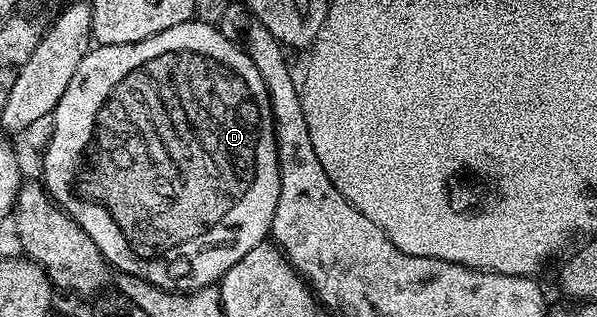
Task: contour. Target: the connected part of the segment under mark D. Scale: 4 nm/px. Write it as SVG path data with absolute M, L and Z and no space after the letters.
M192 19L177 23L177 27L169 27L157 35L149 35L149 39L141 39L137 43L96 44L85 55L85 59L81 59L81 67L77 67L73 79L69 79L69 87L65 87L65 95L61 95L57 103L52 123L52 137L41 153L41 184L52 202L74 219L85 235L93 239L93 243L97 243L108 266L114 267L119 273L140 277L170 293L196 293L198 289L214 286L226 275L229 267L237 263L237 259L245 259L253 247L268 240L273 211L277 211L277 195L281 191L275 124L269 107L269 95L265 79L261 79L257 67L253 67L251 56L233 44L214 24Z

